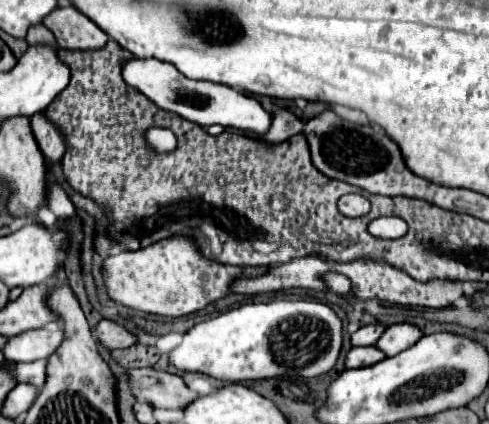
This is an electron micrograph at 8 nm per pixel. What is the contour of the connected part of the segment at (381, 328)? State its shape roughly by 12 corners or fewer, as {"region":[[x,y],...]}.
{"region":[[384,323],[360,327],[352,345],[376,345],[386,331]]}

